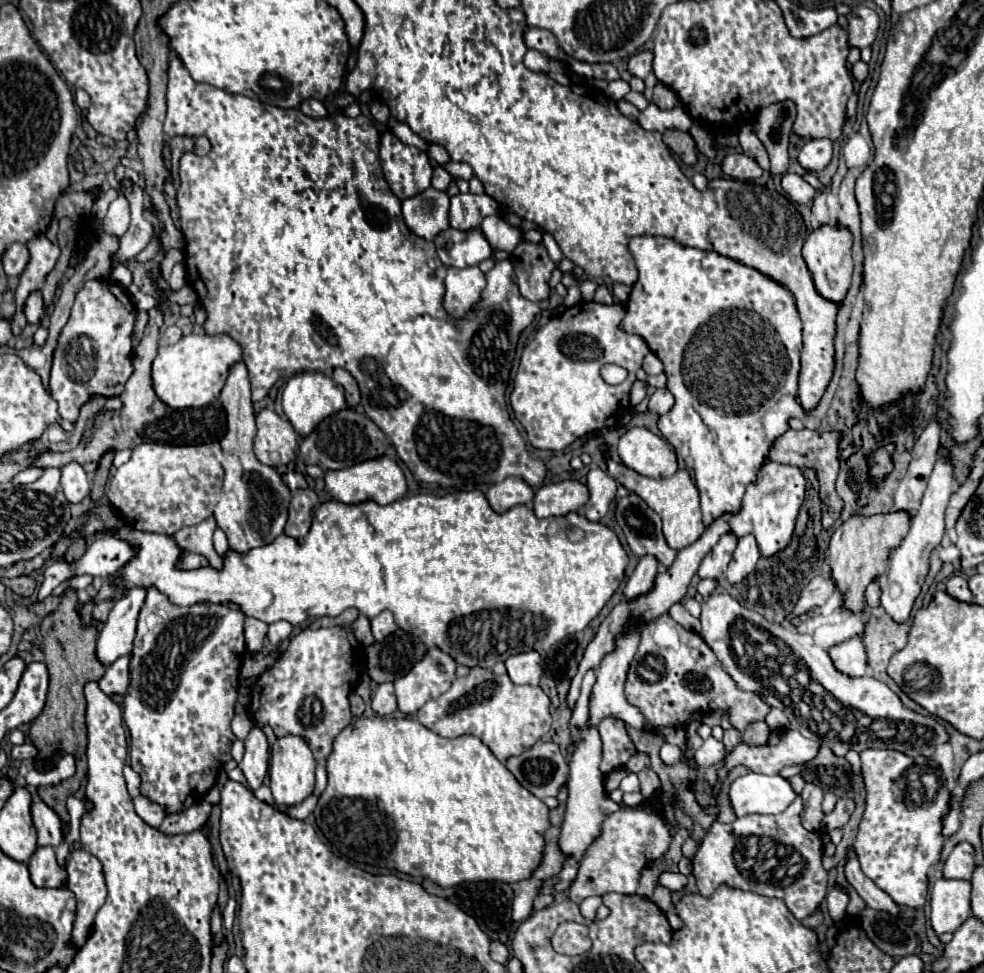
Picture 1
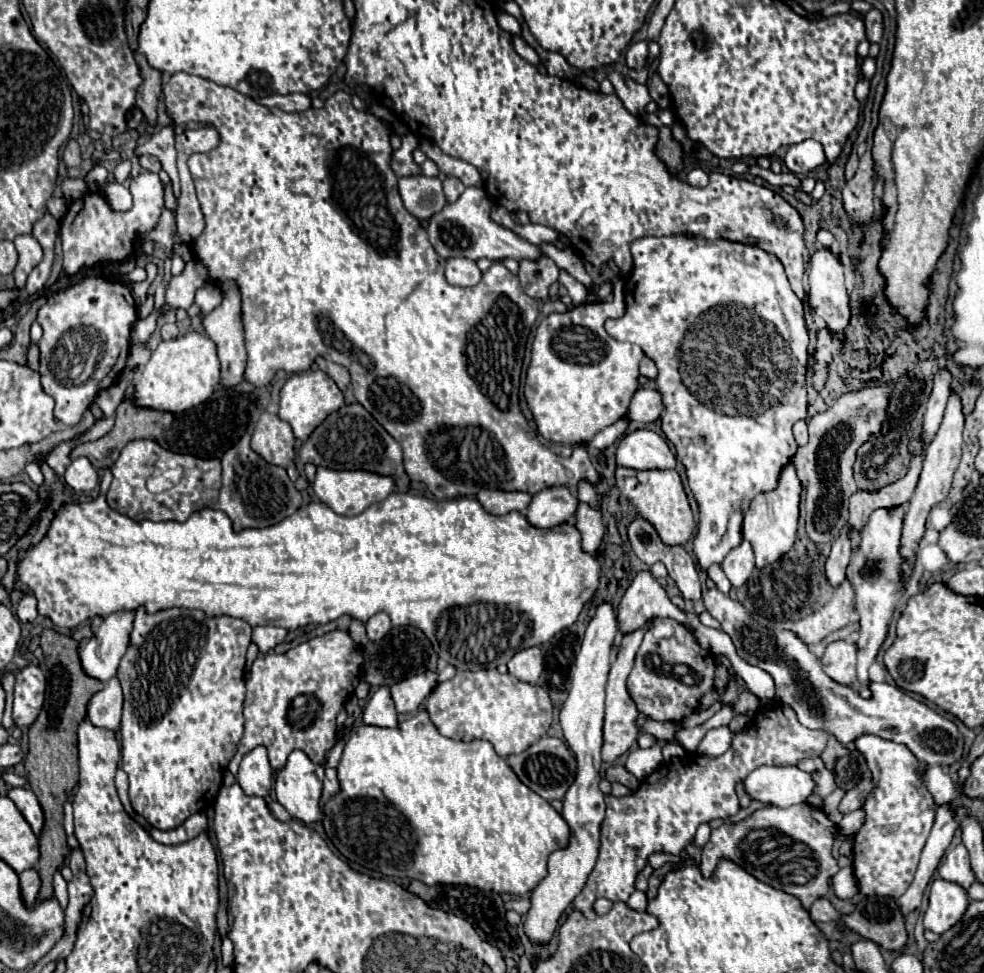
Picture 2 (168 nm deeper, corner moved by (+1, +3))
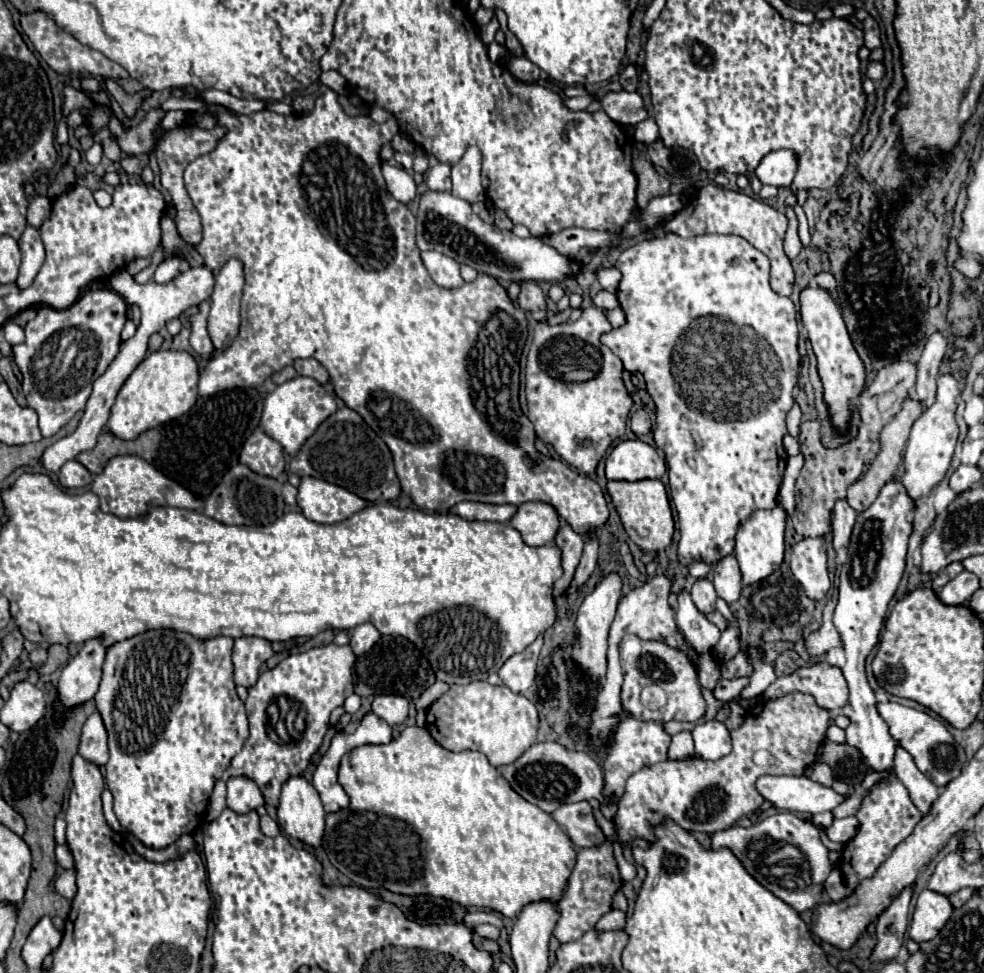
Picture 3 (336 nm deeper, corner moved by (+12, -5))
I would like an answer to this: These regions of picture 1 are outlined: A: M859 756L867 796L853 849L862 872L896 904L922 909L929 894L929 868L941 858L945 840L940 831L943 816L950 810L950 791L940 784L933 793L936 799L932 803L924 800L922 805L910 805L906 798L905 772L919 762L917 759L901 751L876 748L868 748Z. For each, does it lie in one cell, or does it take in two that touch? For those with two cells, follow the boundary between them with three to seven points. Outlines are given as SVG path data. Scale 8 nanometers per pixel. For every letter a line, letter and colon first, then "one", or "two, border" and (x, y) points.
A: one

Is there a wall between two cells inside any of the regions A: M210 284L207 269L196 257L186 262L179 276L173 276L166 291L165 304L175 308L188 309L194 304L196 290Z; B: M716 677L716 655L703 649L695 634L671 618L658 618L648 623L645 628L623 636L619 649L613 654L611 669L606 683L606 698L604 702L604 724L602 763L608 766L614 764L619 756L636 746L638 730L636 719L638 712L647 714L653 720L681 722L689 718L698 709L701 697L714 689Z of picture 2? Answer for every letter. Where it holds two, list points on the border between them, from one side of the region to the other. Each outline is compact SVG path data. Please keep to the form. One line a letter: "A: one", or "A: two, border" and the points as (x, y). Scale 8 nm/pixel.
A: one
B: two, border (650, 623), (644, 631), (634, 655), (632, 668), (625, 681), (626, 690), (638, 711)

